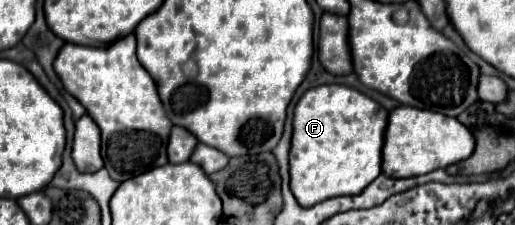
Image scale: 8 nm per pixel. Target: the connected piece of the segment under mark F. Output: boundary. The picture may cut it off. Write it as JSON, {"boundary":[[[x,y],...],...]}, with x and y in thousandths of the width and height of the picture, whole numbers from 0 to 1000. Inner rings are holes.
{"boundary":[[[617,378],[598,396],[571,484],[571,591],[563,627],[563,840],[586,920],[606,920],[656,867],[691,867],[742,769],[742,636],[753,493],[672,378]]]}

